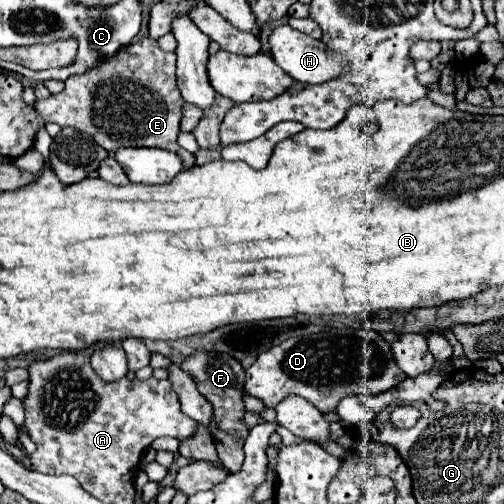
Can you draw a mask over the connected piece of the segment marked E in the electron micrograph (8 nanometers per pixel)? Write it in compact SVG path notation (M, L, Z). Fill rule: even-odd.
M144 38L122 48L100 68L84 76L72 76L60 94L36 100L36 112L46 122L88 132L108 152L116 152L124 146L156 146L176 152L184 168L192 168L196 164L194 154L180 148L176 142L184 100L176 88L174 66L176 52L164 52L156 40ZM108 68L112 68L112 76L108 76Z

